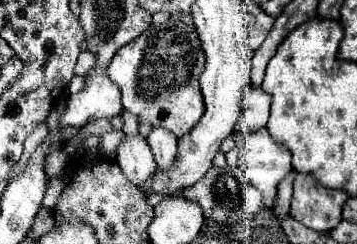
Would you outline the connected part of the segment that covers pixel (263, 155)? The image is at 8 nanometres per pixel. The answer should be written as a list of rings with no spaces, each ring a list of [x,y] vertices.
[[[265,127],[246,137],[235,168],[241,185],[251,184],[263,193],[267,209],[273,209],[277,187],[291,173],[291,153],[271,139]]]

